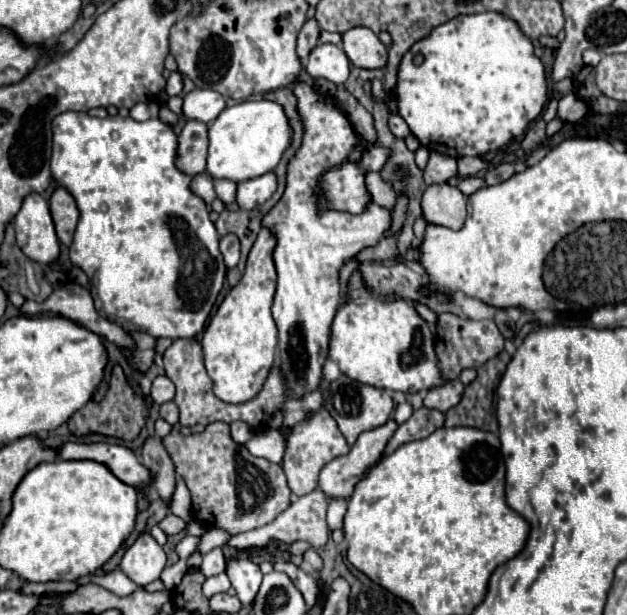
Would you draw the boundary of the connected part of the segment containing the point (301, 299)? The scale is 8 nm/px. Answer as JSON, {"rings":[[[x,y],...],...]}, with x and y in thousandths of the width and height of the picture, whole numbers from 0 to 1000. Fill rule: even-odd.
{"rings":[[[472,135],[469,154],[475,161],[475,184],[482,193],[485,207],[485,223],[478,242],[469,249],[469,255],[459,265],[459,281],[456,281],[456,307],[447,327],[418,353],[418,369],[427,369],[431,379],[440,389],[437,402],[437,431],[443,444],[443,467],[440,467],[440,483],[434,496],[434,512],[443,532],[443,593],[453,603],[453,613],[459,620],[459,636],[466,642],[485,642],[491,636],[501,636],[514,623],[514,597],[523,580],[523,558],[526,558],[526,528],[536,509],[536,499],[542,496],[542,434],[565,421],[577,405],[596,402],[612,379],[622,372],[625,353],[622,340],[606,337],[603,330],[587,330],[587,337],[571,346],[552,346],[552,343],[533,343],[533,340],[517,340],[510,343],[507,333],[507,311],[510,311],[510,288],[552,262],[558,262],[561,242],[571,236],[571,220],[565,207],[558,203],[555,190],[549,180],[536,171],[530,154],[514,154],[498,141],[494,135]]]}

